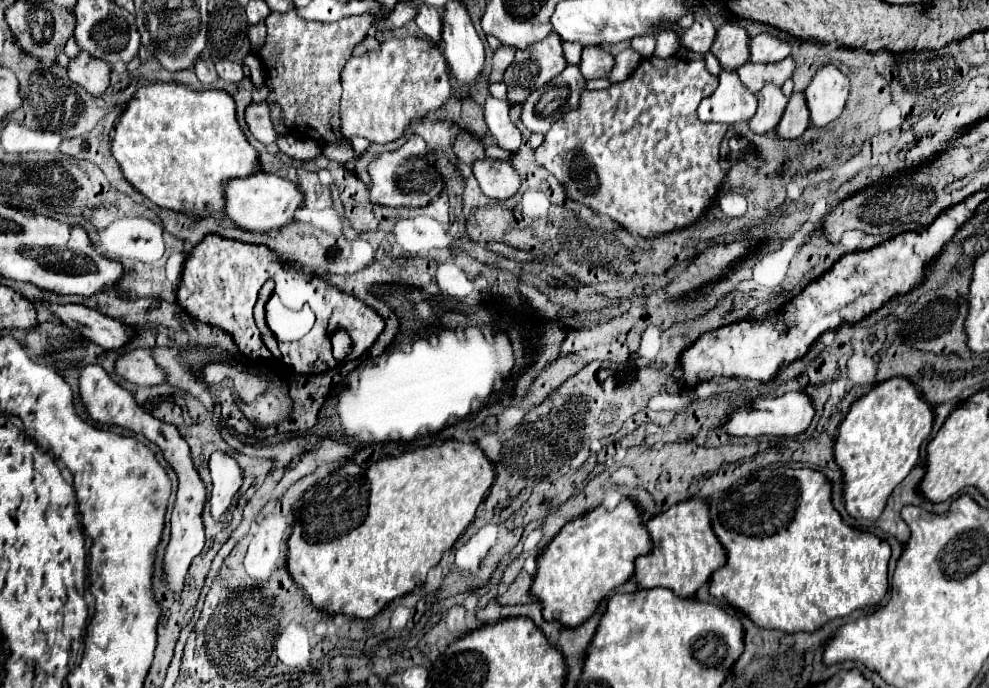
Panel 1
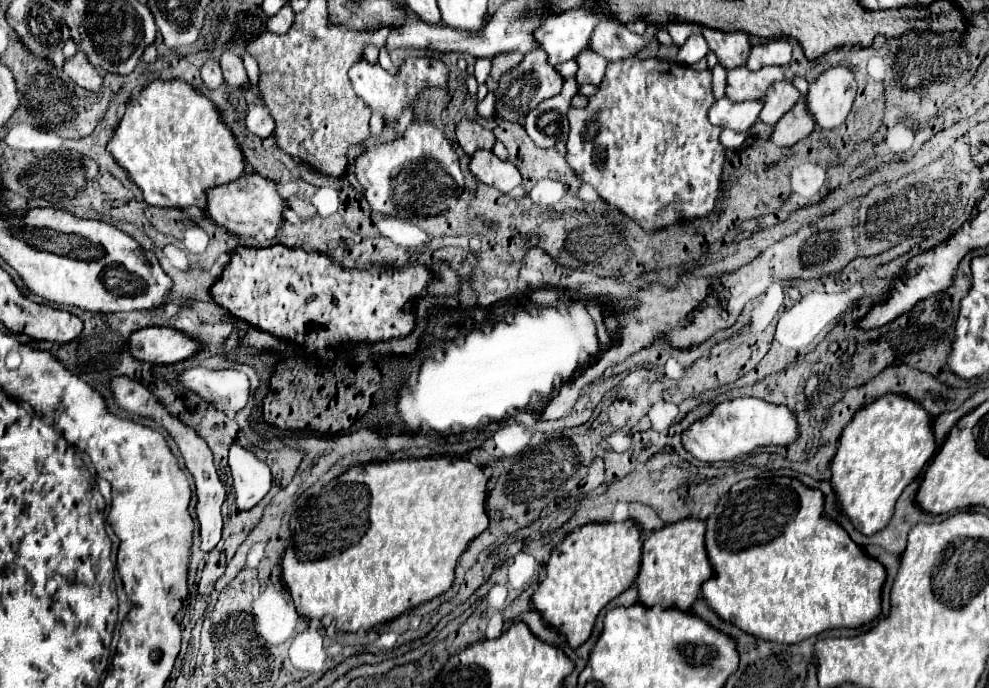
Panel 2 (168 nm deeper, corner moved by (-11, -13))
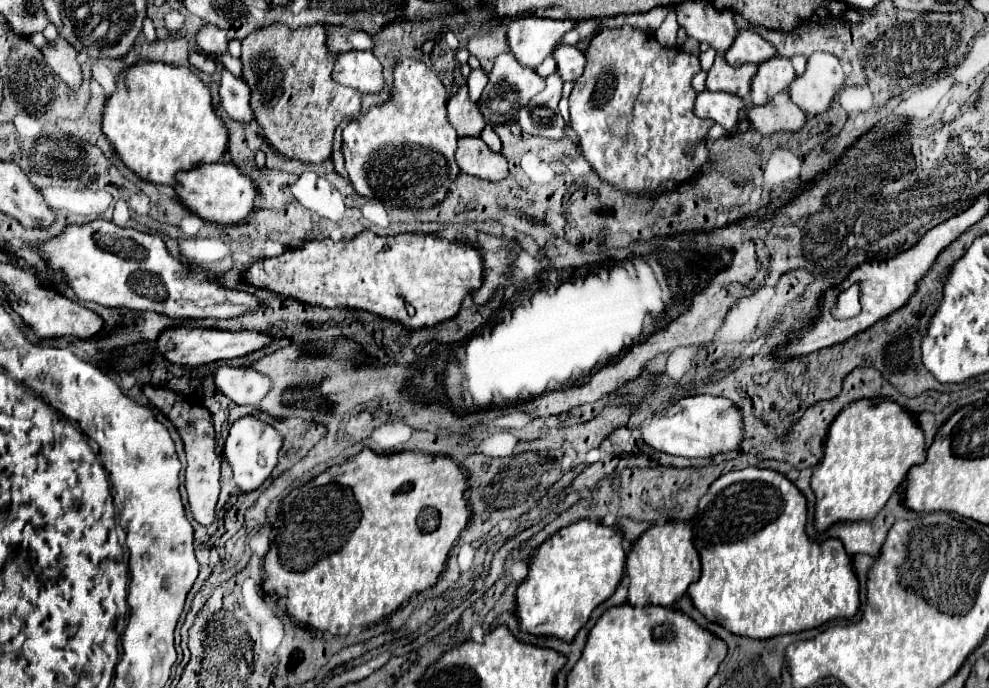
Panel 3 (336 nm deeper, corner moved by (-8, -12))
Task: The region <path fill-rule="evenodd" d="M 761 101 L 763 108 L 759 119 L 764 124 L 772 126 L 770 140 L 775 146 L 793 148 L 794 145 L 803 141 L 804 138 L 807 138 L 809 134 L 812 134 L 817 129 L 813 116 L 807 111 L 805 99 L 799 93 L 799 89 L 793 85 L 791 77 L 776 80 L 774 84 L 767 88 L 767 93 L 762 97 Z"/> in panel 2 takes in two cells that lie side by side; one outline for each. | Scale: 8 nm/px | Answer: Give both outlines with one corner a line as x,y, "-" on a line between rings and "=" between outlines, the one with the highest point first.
791,77
784,80
776,80
767,88
767,93
761,99
763,108
759,119
764,124
775,127
781,116
791,111
799,99
802,99
799,89
793,85
=
802,98
772,127
770,140
775,146
793,148
816,129
816,122
807,111
805,99

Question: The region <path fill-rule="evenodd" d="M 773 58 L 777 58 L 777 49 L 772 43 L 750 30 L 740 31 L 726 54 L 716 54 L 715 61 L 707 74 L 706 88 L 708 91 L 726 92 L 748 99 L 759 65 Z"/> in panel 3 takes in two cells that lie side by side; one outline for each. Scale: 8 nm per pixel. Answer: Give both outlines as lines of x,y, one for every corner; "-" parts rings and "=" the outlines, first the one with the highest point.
750,30
740,31
736,34
733,45
724,54
729,65
740,66
745,63
760,65
769,59
777,58
777,49
770,43
=
717,53
707,74
706,88
708,91
726,92
748,99
758,67
754,63
745,63
740,66
729,65
724,54

